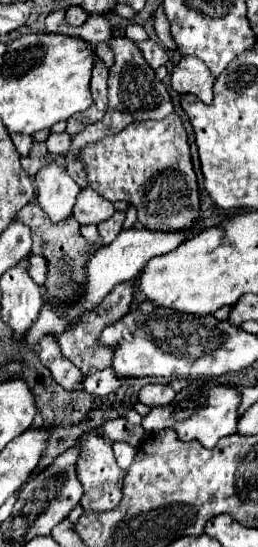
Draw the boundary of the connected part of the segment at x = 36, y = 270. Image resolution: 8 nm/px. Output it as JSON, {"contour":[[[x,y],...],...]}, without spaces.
{"contour":[[[30,256],[30,266],[28,266],[28,274],[36,284],[44,284],[44,276],[46,276],[46,260],[42,256]]]}

